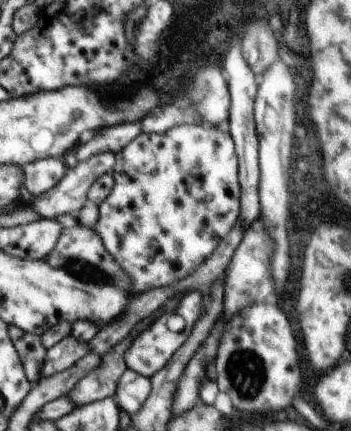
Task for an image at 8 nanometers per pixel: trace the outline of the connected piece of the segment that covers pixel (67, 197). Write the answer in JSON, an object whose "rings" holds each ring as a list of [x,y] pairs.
{"rings":[[[100,153],[68,169],[64,178],[49,191],[33,197],[30,205],[42,218],[80,212],[87,204],[90,187],[102,176],[113,172],[115,154]]]}

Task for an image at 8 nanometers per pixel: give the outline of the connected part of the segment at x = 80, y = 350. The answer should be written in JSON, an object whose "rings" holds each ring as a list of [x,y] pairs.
{"rings":[[[72,336],[63,338],[47,350],[42,376],[52,376],[72,368],[80,358],[89,353],[88,343],[80,342]]]}

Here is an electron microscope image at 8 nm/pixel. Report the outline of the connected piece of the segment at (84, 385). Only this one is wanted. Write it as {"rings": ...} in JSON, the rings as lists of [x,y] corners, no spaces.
{"rings":[[[129,334],[124,339],[122,339],[115,347],[112,347],[110,349],[110,352],[107,352],[103,357],[100,357],[102,360],[100,367],[92,371],[91,374],[88,374],[86,377],[82,378],[79,383],[67,394],[71,401],[75,403],[76,407],[81,407],[109,396],[113,396],[115,400],[117,400],[115,396],[117,382],[120,376],[122,376],[122,373],[127,368],[125,363],[125,354],[127,353],[127,348],[130,346],[130,343],[135,339],[129,339],[128,336]]]}

